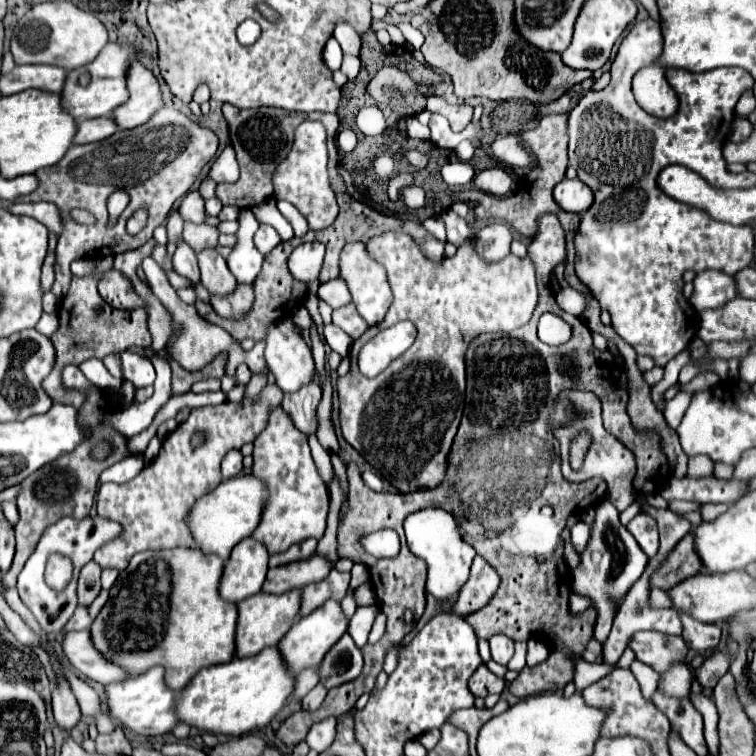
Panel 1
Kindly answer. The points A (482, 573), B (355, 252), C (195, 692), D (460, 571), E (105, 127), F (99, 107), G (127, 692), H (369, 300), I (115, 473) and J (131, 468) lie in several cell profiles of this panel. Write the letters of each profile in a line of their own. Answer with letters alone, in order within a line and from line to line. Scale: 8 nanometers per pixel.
A
B H
C
D
E
F
G
I J

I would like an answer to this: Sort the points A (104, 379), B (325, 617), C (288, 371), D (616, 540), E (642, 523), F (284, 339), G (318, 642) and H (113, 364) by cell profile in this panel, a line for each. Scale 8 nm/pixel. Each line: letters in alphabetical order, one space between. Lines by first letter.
A
B G
C F
D
E
H

